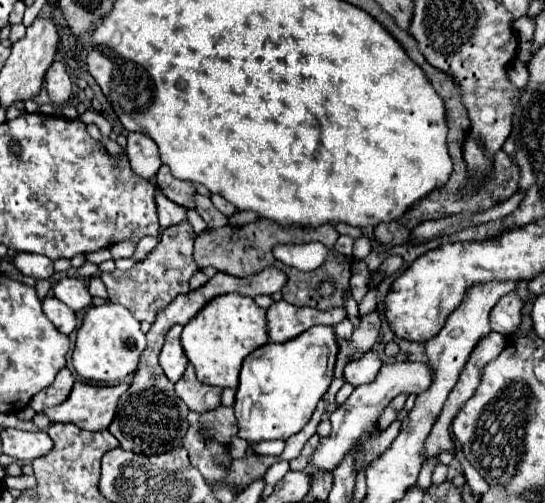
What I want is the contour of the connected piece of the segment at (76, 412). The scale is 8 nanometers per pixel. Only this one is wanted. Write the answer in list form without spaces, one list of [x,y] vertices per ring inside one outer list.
[[[76,382],[62,404],[46,408],[42,414],[46,414],[50,422],[72,422],[90,432],[106,430],[114,418],[118,398],[126,392],[126,388],[128,384],[92,386]]]

